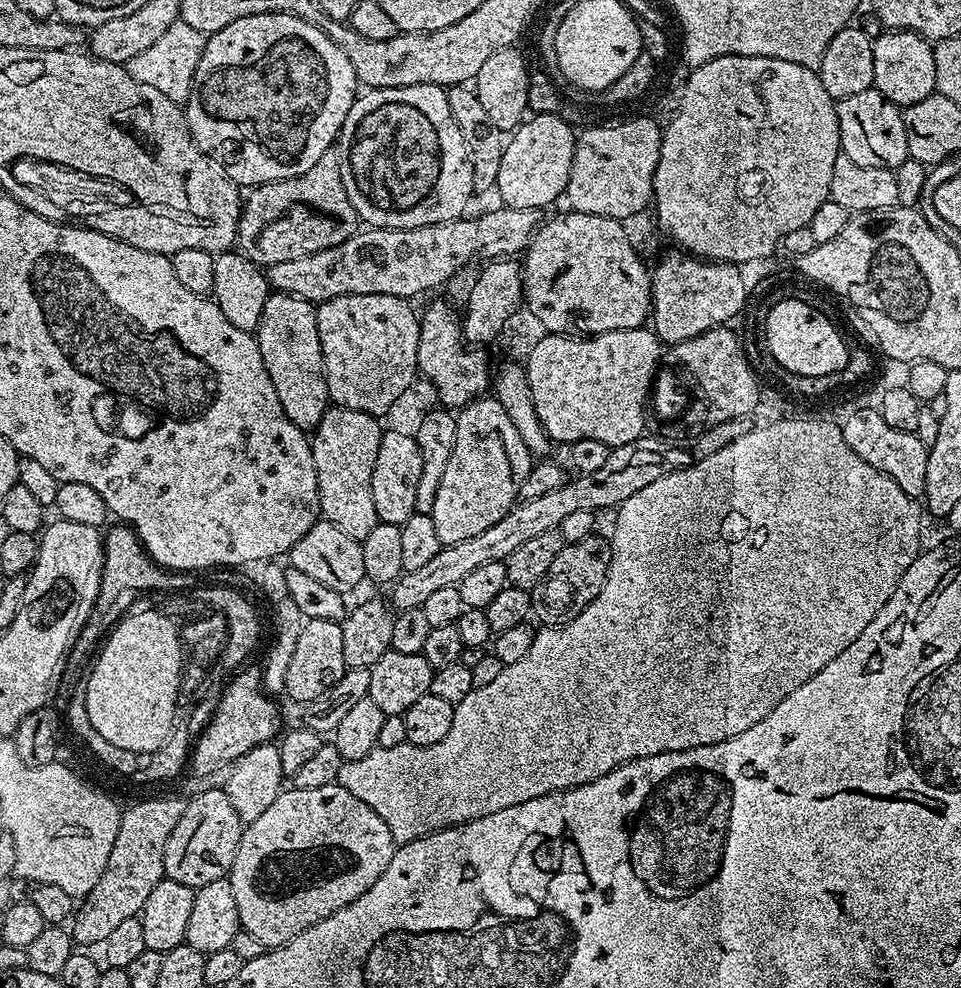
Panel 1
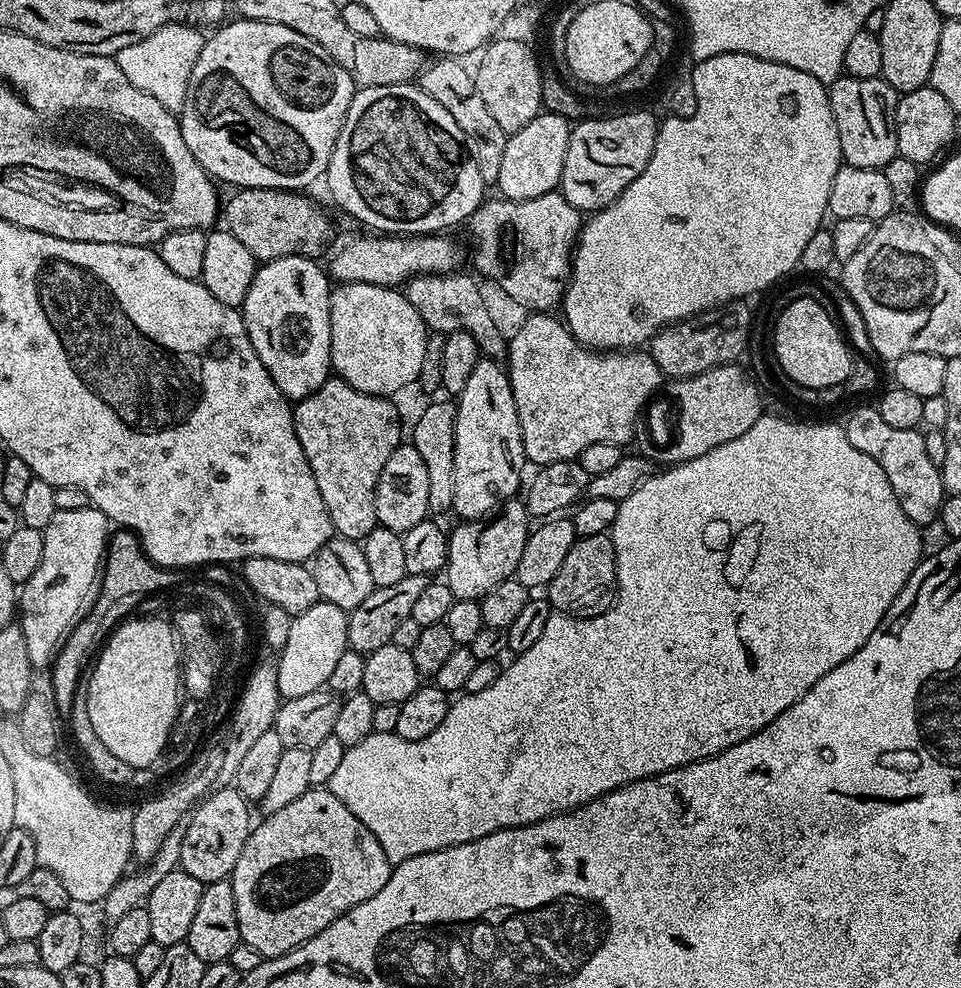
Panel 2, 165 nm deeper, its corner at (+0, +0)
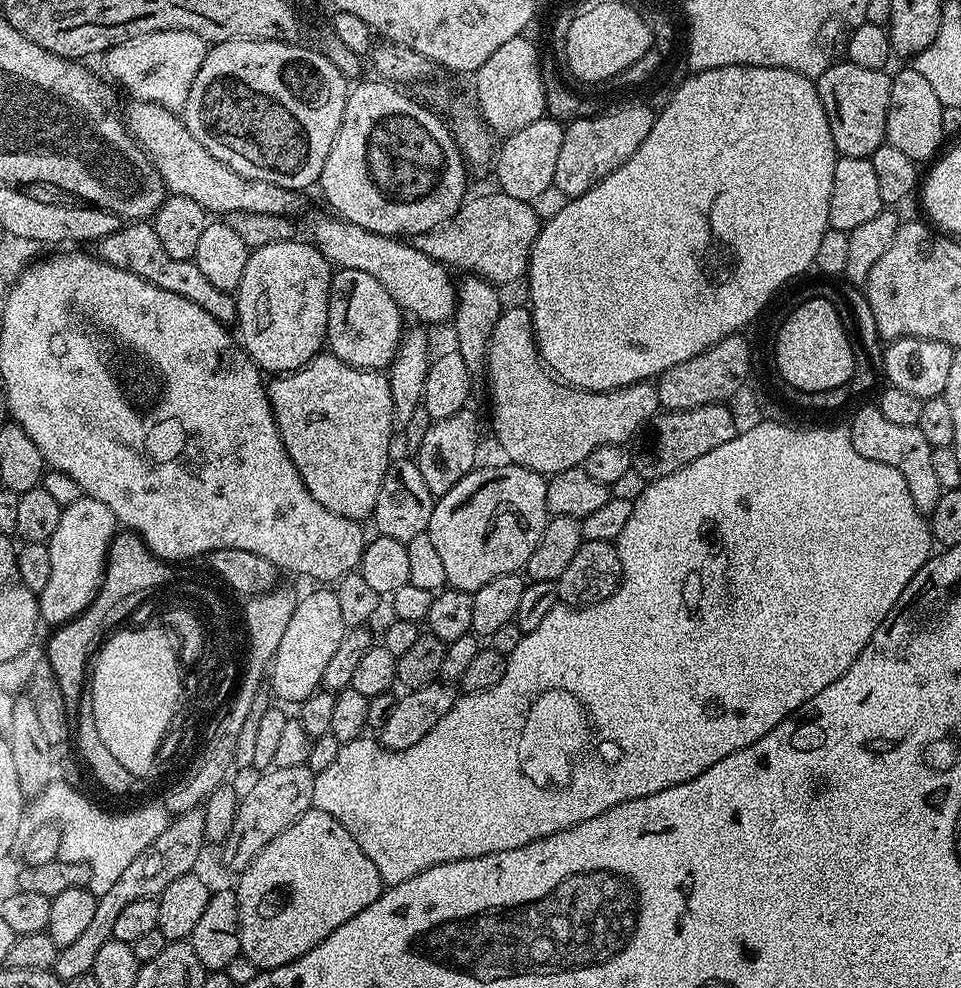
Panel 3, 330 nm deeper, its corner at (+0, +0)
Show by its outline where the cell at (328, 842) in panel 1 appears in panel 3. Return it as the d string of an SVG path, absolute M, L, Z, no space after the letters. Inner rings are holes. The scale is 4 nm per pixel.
M314 807L306 814L302 814L302 818L298 818L298 822L294 822L289 828L282 830L282 834L278 834L278 838L274 838L254 858L254 862L250 862L250 866L246 866L246 870L239 873L237 880L240 881L234 884L234 891L238 898L238 914L240 915L240 950L242 955L250 958L250 962L254 962L257 970L286 966L291 960L296 960L302 954L314 950L314 946L318 946L318 942L322 942L334 930L338 930L338 926L350 922L350 918L354 918L354 914L362 914L362 910L366 910L366 906L370 906L370 902L377 900L386 887L378 874L378 869L374 867L374 862L370 862L370 858L366 858L366 854L362 854L362 846L358 846L358 842L354 842L354 838L350 838L350 830L346 830L346 826L342 826L342 822L338 818L332 818L330 814Z

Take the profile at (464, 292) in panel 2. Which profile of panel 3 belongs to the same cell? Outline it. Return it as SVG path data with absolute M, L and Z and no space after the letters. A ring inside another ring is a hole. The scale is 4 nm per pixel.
M322 216L312 226L312 242L331 265L337 269L362 270L370 278L378 278L386 286L386 294L409 317L417 316L425 325L451 321L456 314L457 281L439 260L422 254L411 243L397 237L380 235L364 227L354 226L336 216ZM329 216L329 217L328 217ZM452 275L452 276L451 276ZM409 312L409 313L408 313Z

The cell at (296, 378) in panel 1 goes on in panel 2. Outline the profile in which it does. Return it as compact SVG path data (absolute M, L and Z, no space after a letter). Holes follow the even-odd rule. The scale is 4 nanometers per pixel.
M287 256L261 263L242 305L250 342L289 402L314 394L333 375L330 276L315 259Z

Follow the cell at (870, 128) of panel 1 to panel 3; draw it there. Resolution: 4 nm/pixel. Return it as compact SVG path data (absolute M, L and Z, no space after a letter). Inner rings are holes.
M847 62L829 63L828 69L816 80L816 89L822 98L822 106L826 110L826 118L830 122L830 134L834 138L834 146L840 156L871 158L874 150L886 142L886 114L890 106L890 86L892 76L884 70L866 70L863 66L854 66Z

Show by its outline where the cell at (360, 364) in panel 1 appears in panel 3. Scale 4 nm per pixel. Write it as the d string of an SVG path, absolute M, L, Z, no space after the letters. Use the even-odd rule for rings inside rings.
M342 268L333 271L332 285L328 291L328 335L327 347L333 356L355 368L365 368L371 372L387 370L392 367L396 351L400 349L400 339L406 331L405 317L402 309L396 305L394 298L386 294L386 286L378 282L378 278L370 278L370 274L362 274L362 270Z

